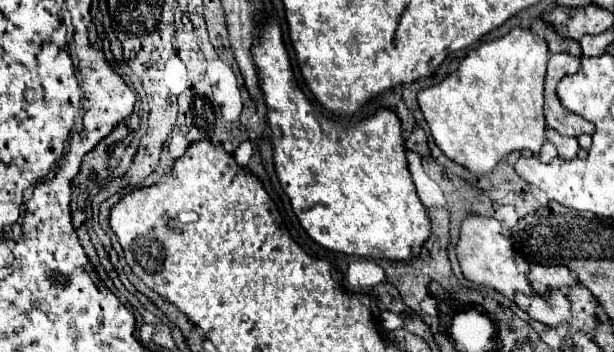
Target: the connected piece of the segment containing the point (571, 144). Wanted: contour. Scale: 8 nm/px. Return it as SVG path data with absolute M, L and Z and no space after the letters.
M547 127L547 139L557 147L557 153L565 159L573 159L579 151L579 143L577 143L577 137L567 137L567 135L561 135L557 133L555 129Z

